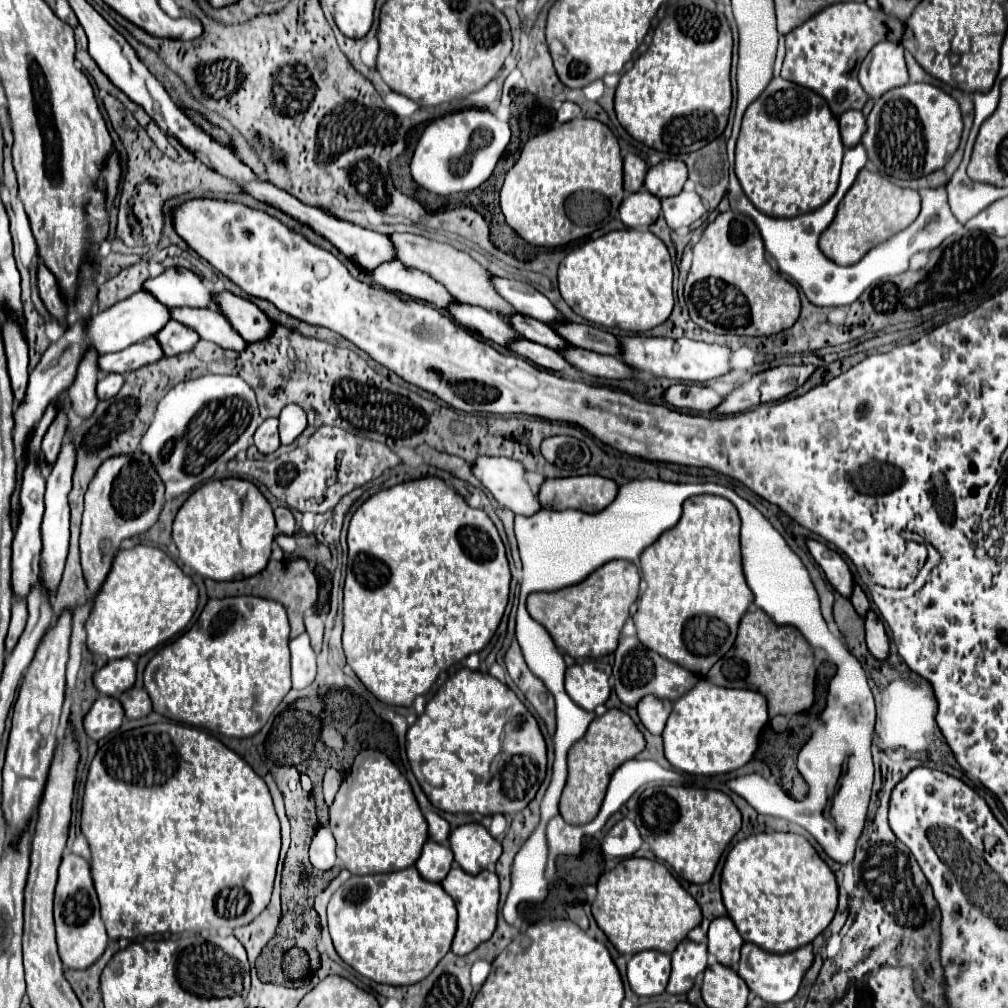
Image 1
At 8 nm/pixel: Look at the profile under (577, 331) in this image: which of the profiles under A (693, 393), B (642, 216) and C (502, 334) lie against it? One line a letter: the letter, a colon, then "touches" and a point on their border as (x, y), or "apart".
A: apart
B: apart
C: apart

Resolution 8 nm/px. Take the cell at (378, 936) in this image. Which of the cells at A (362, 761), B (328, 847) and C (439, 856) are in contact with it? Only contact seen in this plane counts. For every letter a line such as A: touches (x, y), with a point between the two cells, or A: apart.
A: touches (391, 871)
B: apart
C: touches (424, 877)

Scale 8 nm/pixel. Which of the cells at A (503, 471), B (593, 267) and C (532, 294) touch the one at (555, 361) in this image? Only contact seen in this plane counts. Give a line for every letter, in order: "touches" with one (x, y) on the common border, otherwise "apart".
A: apart
B: apart
C: apart

